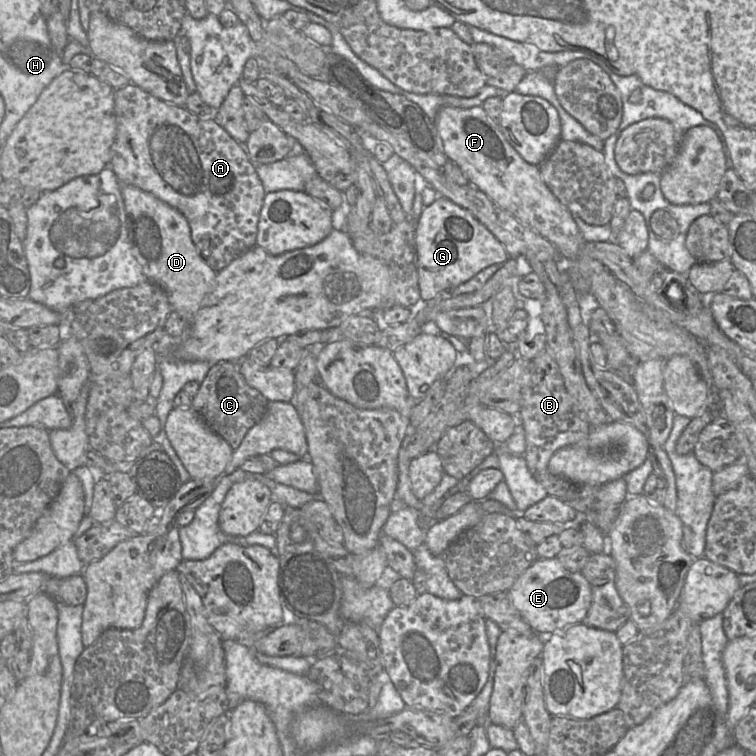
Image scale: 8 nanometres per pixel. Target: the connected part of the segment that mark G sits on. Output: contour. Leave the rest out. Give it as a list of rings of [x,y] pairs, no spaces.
[[[445,197],[423,208],[415,241],[418,285],[424,301],[460,285],[490,265],[505,263],[509,257],[501,242],[470,211]]]

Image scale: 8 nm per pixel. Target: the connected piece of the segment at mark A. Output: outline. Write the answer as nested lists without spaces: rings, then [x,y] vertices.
[[[127,84],[119,89],[114,89],[114,104],[116,114],[116,138],[112,146],[112,157],[109,166],[113,169],[119,182],[123,185],[133,185],[150,192],[171,207],[179,210],[189,223],[191,238],[198,253],[205,263],[216,272],[221,271],[239,255],[256,246],[259,215],[266,192],[257,175],[255,165],[248,158],[244,146],[233,139],[225,129],[218,125],[214,121],[213,116],[195,115],[184,106],[181,107],[169,104],[134,84]]]

